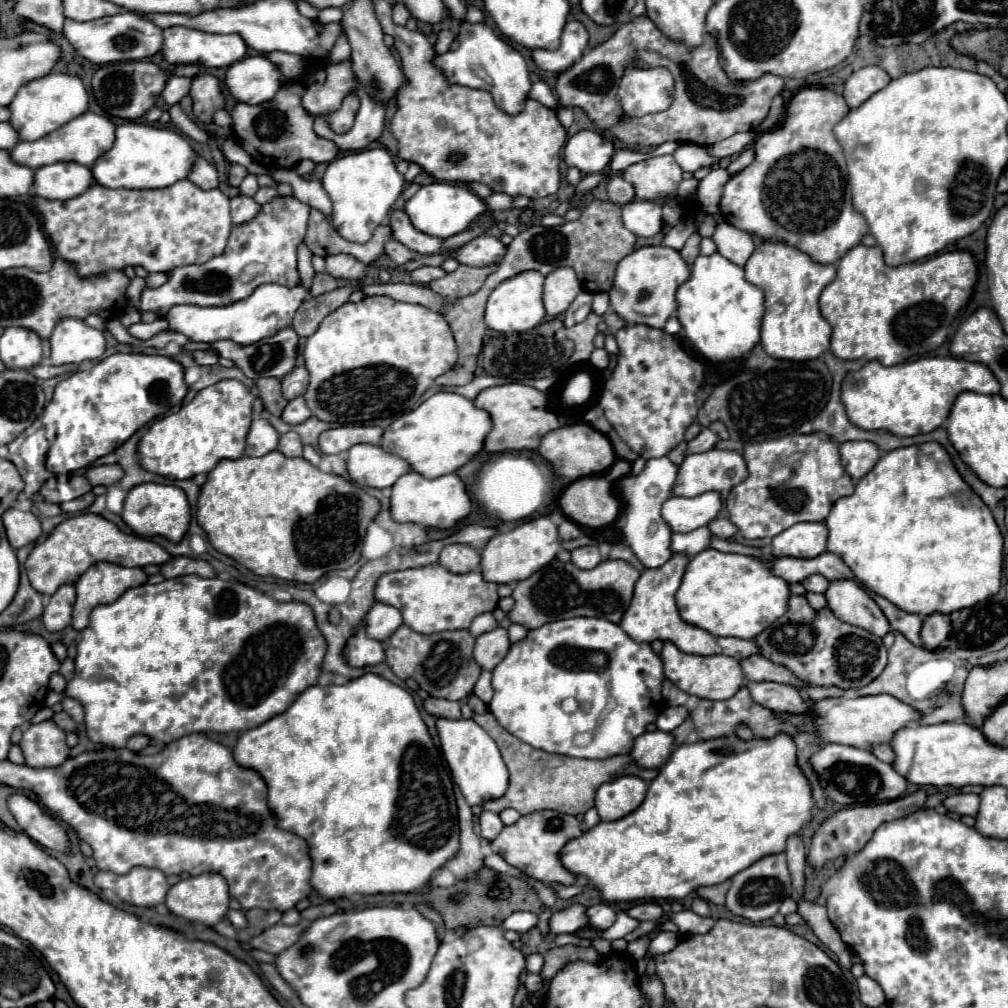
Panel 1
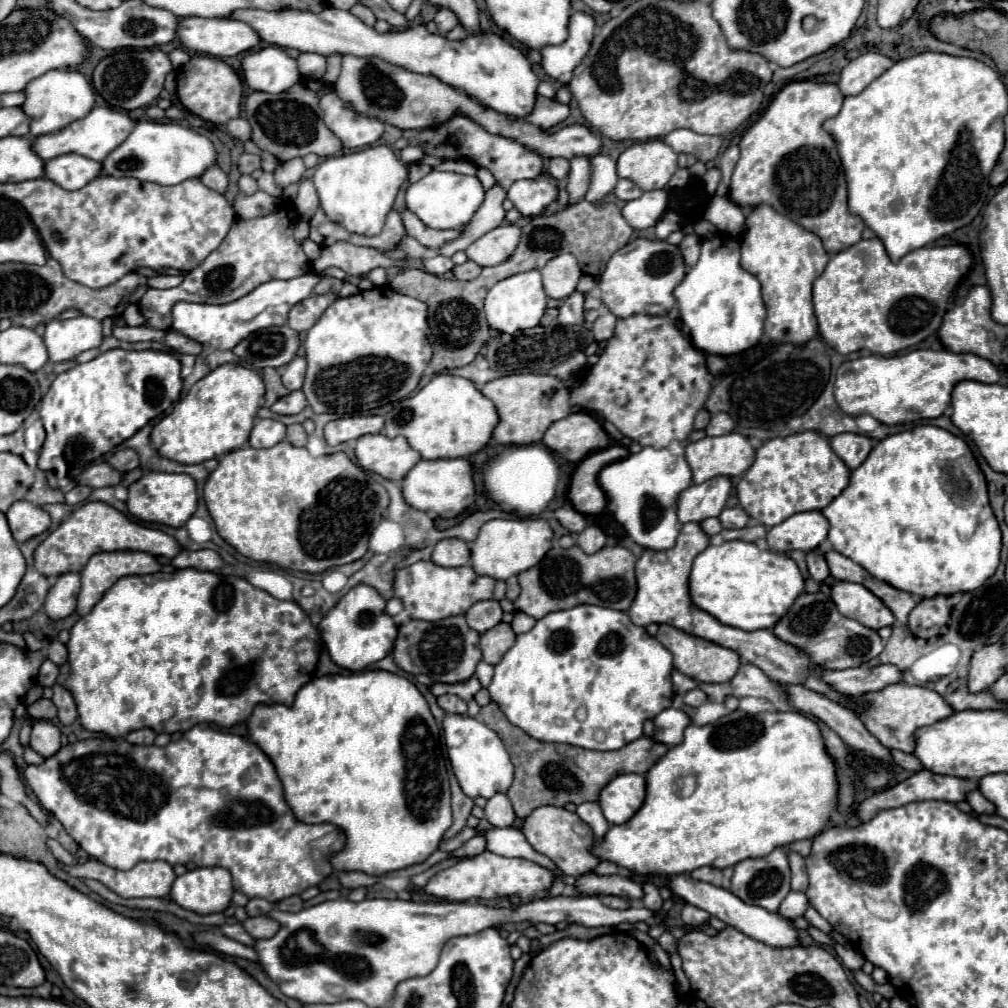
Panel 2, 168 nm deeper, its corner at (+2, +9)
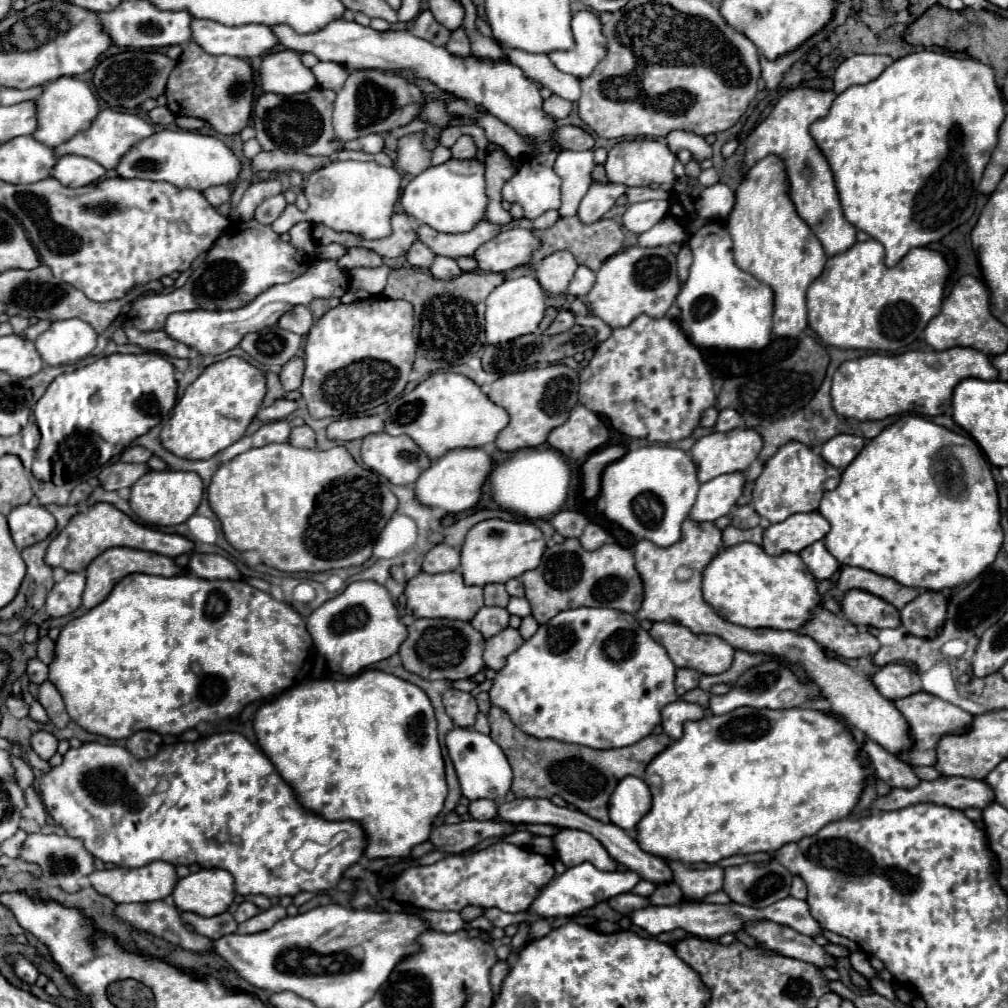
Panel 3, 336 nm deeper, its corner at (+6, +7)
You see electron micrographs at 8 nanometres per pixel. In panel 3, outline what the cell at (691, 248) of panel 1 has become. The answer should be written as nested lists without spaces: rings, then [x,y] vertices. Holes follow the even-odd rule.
[[[683,245],[683,247],[681,247],[681,251],[679,251],[679,255],[677,255],[677,275],[679,275],[681,283],[685,283],[685,279],[687,279],[687,275],[689,275],[691,259],[693,259],[691,249],[689,249],[687,245]]]

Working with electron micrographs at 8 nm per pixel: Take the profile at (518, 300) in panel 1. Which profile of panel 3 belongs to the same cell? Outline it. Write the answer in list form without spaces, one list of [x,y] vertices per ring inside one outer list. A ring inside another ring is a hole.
[[[519,277],[519,279],[505,279],[499,287],[491,291],[487,297],[487,311],[485,311],[485,335],[487,345],[501,345],[513,341],[521,335],[535,333],[543,319],[547,305],[545,305],[545,291],[533,277]]]

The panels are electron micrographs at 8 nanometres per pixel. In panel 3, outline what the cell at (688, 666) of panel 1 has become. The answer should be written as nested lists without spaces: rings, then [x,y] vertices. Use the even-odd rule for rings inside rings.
[[[665,621],[653,623],[649,633],[651,633],[653,639],[657,639],[657,643],[661,643],[667,649],[671,661],[677,667],[689,667],[689,669],[695,669],[695,671],[699,671],[703,675],[715,675],[715,673],[727,671],[729,663],[733,663],[735,649],[717,635],[695,635],[695,633],[691,633],[687,627],[683,627],[679,623],[665,623]]]

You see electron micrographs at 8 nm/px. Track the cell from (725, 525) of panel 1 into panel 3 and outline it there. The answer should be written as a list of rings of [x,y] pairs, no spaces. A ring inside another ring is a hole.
[[[743,505],[743,507],[737,507],[733,509],[733,525],[739,527],[739,529],[751,529],[751,527],[757,527],[761,517],[757,515],[757,511],[751,507],[751,505]]]

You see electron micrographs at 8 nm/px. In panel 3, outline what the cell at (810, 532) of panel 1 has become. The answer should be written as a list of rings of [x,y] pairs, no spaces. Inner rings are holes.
[[[795,513],[781,523],[773,523],[763,533],[763,549],[769,555],[799,553],[829,533],[829,521],[819,513]]]

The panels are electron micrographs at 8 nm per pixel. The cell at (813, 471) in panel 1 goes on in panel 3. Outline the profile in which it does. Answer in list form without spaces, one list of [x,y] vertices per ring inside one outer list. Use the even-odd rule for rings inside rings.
[[[791,441],[783,445],[767,463],[753,489],[753,507],[755,511],[769,519],[771,523],[785,521],[793,513],[807,513],[819,507],[819,501],[825,491],[831,491],[839,485],[841,471],[831,467],[821,455],[813,453],[803,443]]]

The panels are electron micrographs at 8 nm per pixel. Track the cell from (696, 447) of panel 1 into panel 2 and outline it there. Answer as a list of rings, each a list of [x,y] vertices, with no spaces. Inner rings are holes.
[[[717,413],[711,417],[709,425],[705,427],[705,433],[707,435],[725,435],[725,433],[731,433],[733,431],[733,419],[727,415],[727,413]]]

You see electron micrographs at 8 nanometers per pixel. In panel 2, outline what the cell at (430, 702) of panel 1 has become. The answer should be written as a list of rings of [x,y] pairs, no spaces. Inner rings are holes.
[[[441,695],[437,697],[437,705],[445,713],[467,713],[467,703],[457,695]]]

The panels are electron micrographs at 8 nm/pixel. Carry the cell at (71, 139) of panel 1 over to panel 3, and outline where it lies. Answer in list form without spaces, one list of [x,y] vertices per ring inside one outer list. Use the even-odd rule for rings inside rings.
[[[103,109],[97,119],[93,121],[89,131],[81,131],[77,133],[73,139],[69,139],[67,143],[63,143],[61,147],[55,149],[55,155],[83,155],[89,157],[97,163],[101,163],[105,169],[115,169],[121,161],[121,157],[135,147],[139,141],[151,137],[155,133],[155,127],[151,123],[147,123],[145,119],[133,115],[133,113],[123,113],[123,111],[113,111],[113,109]]]

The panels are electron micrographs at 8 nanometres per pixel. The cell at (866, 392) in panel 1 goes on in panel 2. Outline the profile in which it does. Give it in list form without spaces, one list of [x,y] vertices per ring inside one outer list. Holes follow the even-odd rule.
[[[915,349],[903,355],[893,357],[881,357],[881,355],[867,355],[859,357],[855,361],[845,361],[837,371],[835,381],[835,399],[839,407],[853,417],[859,415],[873,415],[877,421],[885,425],[897,425],[897,423],[913,423],[921,419],[935,419],[943,415],[943,411],[949,407],[951,391],[959,381],[979,381],[979,383],[999,383],[1001,375],[995,365],[989,365],[983,357],[973,357],[973,353],[951,353],[947,349],[933,351],[933,349]]]

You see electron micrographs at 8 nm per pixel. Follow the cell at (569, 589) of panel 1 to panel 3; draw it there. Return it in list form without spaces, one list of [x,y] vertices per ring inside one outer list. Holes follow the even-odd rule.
[[[565,539],[559,545],[547,547],[545,555],[541,559],[541,565],[533,571],[525,571],[519,579],[523,581],[525,597],[531,603],[531,615],[541,625],[565,609],[577,609],[577,607],[611,607],[611,609],[619,609],[619,611],[637,613],[641,607],[641,601],[643,601],[643,583],[635,569],[633,553],[617,543],[603,545],[597,551],[585,551],[581,547],[579,539]]]

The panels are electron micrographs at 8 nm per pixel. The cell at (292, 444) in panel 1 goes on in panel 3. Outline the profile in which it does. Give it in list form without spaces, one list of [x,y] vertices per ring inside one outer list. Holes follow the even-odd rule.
[[[301,425],[301,427],[295,427],[291,431],[291,439],[289,443],[293,447],[305,447],[305,449],[315,449],[315,433],[309,425]]]

